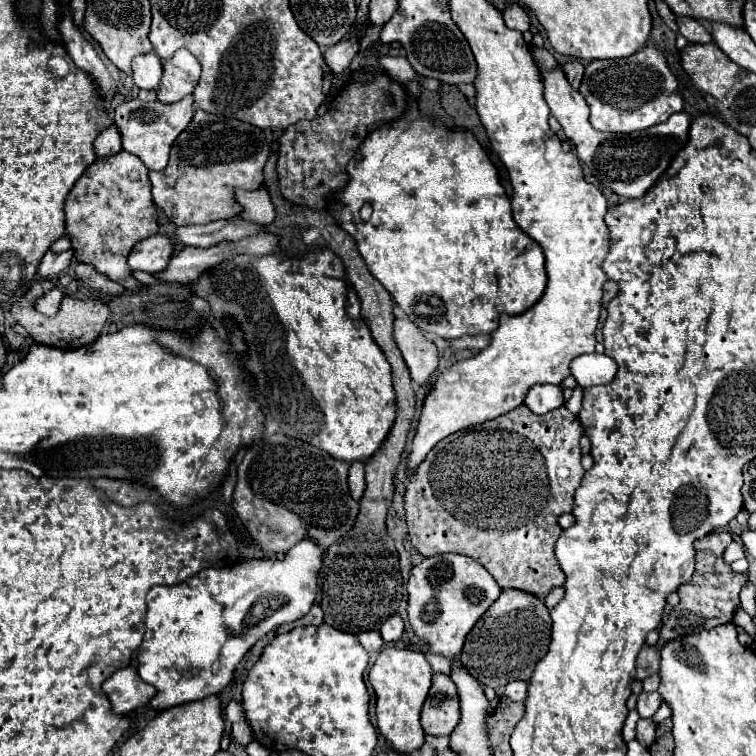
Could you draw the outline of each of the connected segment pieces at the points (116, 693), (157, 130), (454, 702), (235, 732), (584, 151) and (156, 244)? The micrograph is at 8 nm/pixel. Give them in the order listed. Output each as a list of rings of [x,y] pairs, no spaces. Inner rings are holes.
[[[130,667],[120,669],[110,677],[102,689],[106,691],[114,713],[130,713],[142,705],[148,705],[156,697],[156,689],[148,683],[144,683],[138,673]]]
[[[188,95],[172,105],[162,105],[158,101],[146,103],[140,99],[124,101],[116,107],[116,127],[118,133],[122,135],[122,149],[140,157],[140,161],[150,169],[150,171],[162,171],[168,165],[170,157],[170,147],[174,139],[188,127],[192,121],[196,109],[194,109],[194,97]]]
[[[434,673],[430,693],[422,707],[422,729],[428,735],[450,735],[458,725],[458,691],[450,677]]]
[[[240,721],[240,723],[234,723],[232,725],[232,737],[240,743],[240,745],[248,745],[254,737],[252,737],[252,731],[248,727],[246,721]]]
[[[554,67],[550,71],[542,71],[542,81],[544,81],[544,99],[552,111],[552,115],[560,121],[566,137],[576,145],[576,151],[578,151],[578,159],[582,159],[592,175],[600,181],[604,181],[602,185],[608,187],[612,193],[616,193],[618,197],[624,197],[624,199],[636,199],[636,197],[642,197],[646,193],[646,189],[650,189],[660,177],[662,173],[666,173],[666,169],[670,167],[670,161],[676,157],[676,153],[686,145],[688,141],[688,131],[690,131],[690,121],[692,117],[682,111],[682,113],[674,113],[668,121],[664,123],[658,123],[646,131],[634,131],[634,133],[626,133],[626,135],[612,135],[612,133],[600,133],[596,131],[590,121],[588,121],[588,105],[586,105],[586,99],[582,97],[580,91],[574,91],[574,87],[568,83],[562,67]]]
[[[152,235],[138,245],[134,245],[130,253],[130,267],[146,273],[162,273],[172,259],[176,245],[166,235]]]

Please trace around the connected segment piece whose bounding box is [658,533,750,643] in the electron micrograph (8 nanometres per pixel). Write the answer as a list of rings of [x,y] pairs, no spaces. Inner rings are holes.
[[[708,533],[694,543],[696,549],[696,569],[694,577],[678,587],[680,605],[676,605],[666,623],[662,623],[660,641],[670,641],[682,635],[698,633],[700,629],[714,629],[722,623],[734,621],[734,615],[740,607],[740,591],[750,583],[750,577],[744,573],[736,573],[722,557],[724,549],[732,543],[730,533]]]

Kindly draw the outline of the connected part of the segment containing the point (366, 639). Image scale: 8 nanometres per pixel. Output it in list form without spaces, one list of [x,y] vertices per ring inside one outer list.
[[[378,631],[360,633],[360,635],[358,635],[358,641],[360,641],[360,645],[362,645],[368,653],[378,653],[378,651],[382,649],[382,645],[384,645],[384,641],[382,641],[382,637],[380,637]]]

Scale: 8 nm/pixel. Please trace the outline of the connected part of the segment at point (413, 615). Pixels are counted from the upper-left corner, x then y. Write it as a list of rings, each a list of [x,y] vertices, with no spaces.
[[[436,555],[426,557],[420,565],[410,571],[408,581],[408,621],[416,637],[428,645],[436,655],[454,661],[464,645],[464,637],[474,623],[488,611],[498,599],[502,589],[494,577],[474,559],[464,555]]]

